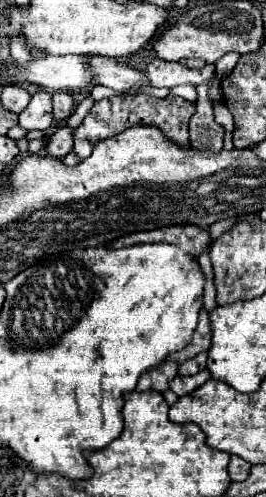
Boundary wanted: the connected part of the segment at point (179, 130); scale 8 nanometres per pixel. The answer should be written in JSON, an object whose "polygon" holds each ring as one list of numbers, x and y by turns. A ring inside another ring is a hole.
{"polygon":[[139,93,139,95,113,95,111,99,101,99,95,101,95,105,91,107,91,111,85,115,83,123,75,129,75,147,71,153,67,153,61,161,65,165,77,165,79,161,87,159,95,147,95,143,107,139,107,137,115,137,121,131,135,127,135,125,151,125,151,127,159,127,163,131,163,135,183,147,189,149,189,135,187,135,187,127,189,127,189,119,195,113,195,105,181,99,181,97,165,97,165,99,157,99,153,95,147,93]]}

